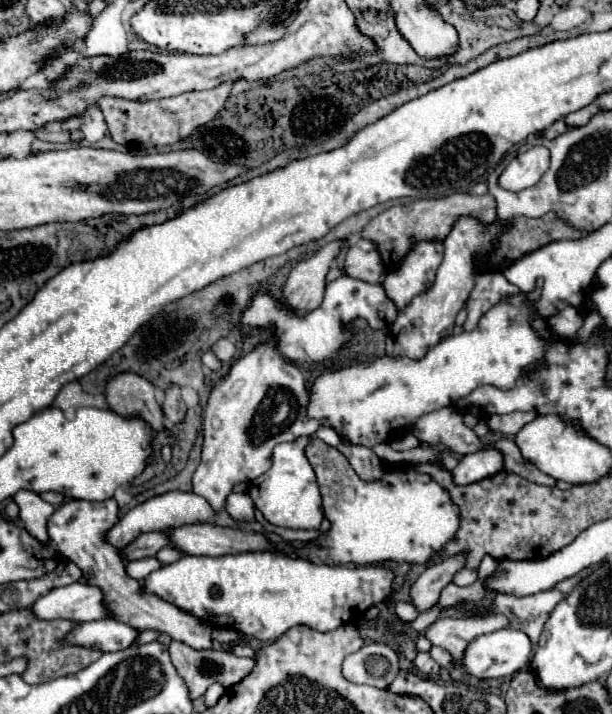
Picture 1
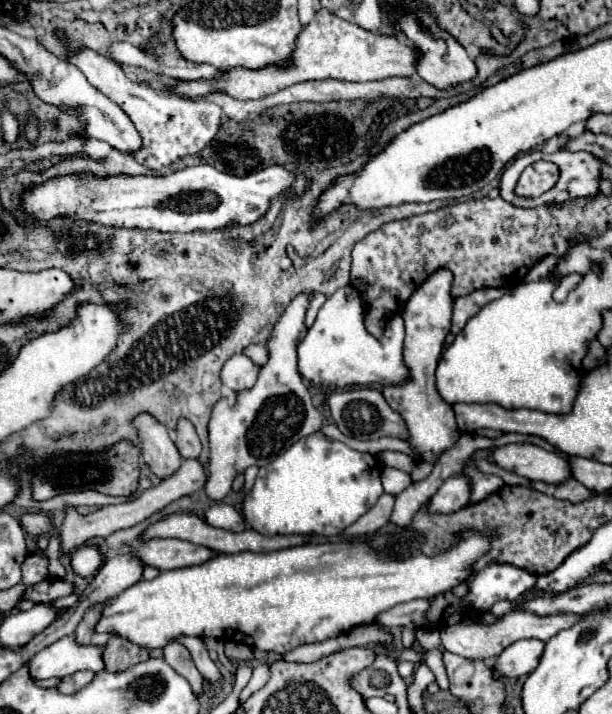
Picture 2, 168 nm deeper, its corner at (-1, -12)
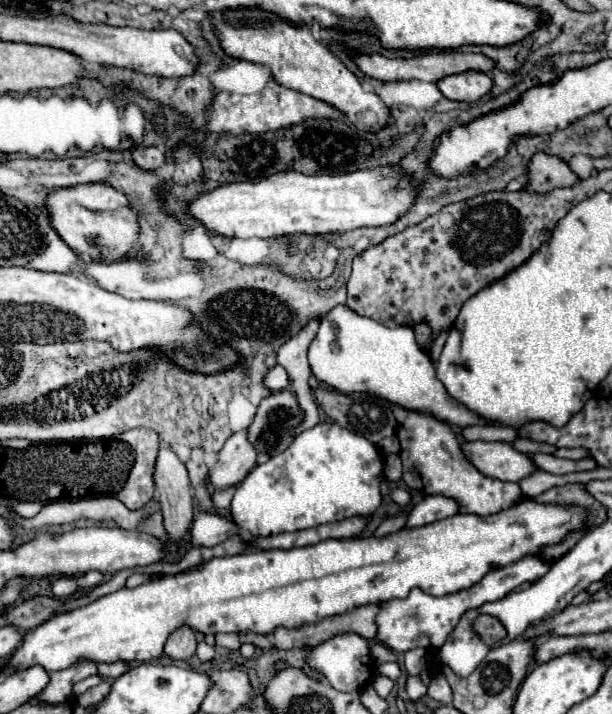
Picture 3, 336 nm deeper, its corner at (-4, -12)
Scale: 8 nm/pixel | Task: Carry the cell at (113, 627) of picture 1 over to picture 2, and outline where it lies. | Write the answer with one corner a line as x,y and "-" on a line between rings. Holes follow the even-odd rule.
66,636
44,650
40,650
28,664
32,680
46,680
46,678
64,678
78,670
104,670
102,662
104,648
92,646
78,646
72,636

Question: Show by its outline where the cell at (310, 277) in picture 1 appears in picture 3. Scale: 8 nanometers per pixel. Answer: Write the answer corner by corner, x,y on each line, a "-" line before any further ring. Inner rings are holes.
285,388
271,392
261,400
253,422
247,428
247,438
257,452
281,452
295,438
295,428
303,422
303,410
297,396

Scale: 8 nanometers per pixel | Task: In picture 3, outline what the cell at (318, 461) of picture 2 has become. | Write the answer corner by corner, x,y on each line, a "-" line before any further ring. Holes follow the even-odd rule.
317,424
301,432
293,444
253,468
237,486
231,516
251,536
297,532
353,516
369,518
381,506
383,460
375,444
339,424

